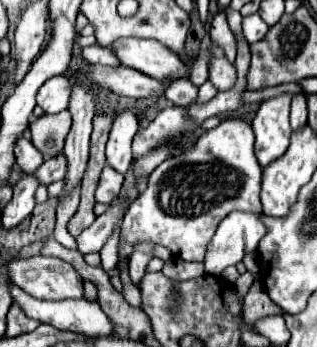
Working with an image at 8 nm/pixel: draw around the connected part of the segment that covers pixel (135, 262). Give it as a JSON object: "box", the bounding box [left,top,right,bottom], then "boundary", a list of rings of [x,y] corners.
{"box":[129,244,153,288],"boundary":[[[137,244],[133,256],[129,258],[129,276],[131,276],[131,282],[133,282],[137,288],[139,288],[139,284],[141,284],[141,278],[145,276],[145,266],[147,266],[147,262],[153,258],[153,256],[151,256],[151,250],[153,250],[153,244]]]}

